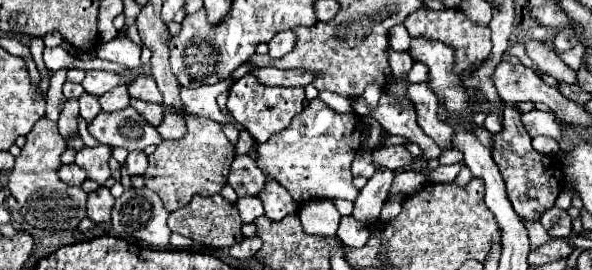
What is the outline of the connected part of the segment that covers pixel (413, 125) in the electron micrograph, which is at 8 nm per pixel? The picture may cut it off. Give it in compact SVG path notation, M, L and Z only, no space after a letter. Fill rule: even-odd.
M415 62L411 74L407 74L403 80L393 79L388 84L383 94L381 94L381 100L379 100L379 106L377 110L373 112L373 118L379 120L379 124L385 128L387 134L393 134L393 136L403 136L407 138L409 142L417 144L421 148L421 158L425 160L431 160L431 158L439 158L441 156L441 148L437 146L437 142L433 138L429 138L417 124L415 120L415 112L413 110L399 110L395 107L393 101L399 98L409 99L407 95L407 84L413 84L413 82L425 82L427 80L427 68L425 64L421 62Z

